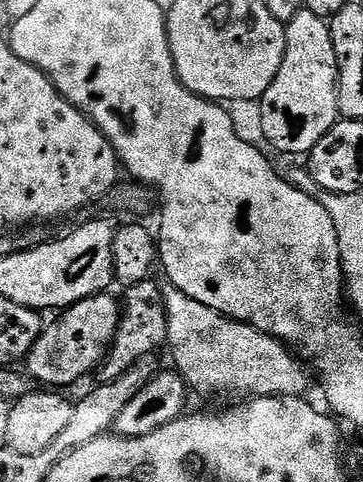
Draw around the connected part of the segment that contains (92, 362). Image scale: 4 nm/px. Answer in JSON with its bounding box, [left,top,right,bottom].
[26,291,122,387]

